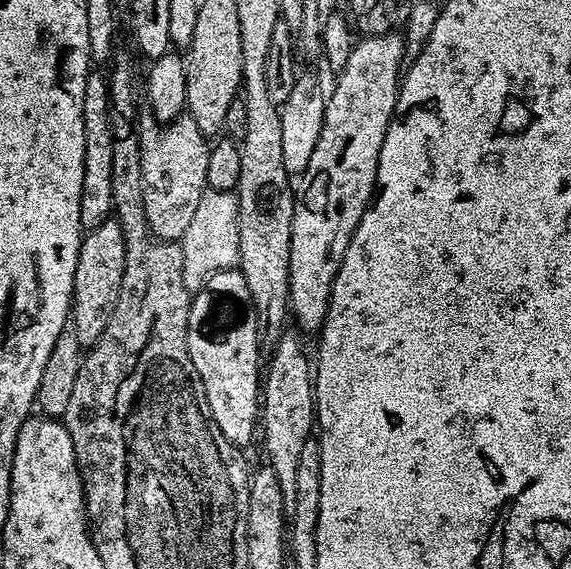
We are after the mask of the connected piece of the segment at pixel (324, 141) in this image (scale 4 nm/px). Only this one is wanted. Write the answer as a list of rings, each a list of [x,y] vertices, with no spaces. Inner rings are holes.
[[[379,31],[376,37],[356,40],[349,55],[349,63],[338,70],[335,86],[330,87],[324,111],[324,126],[320,138],[309,158],[308,167],[298,178],[293,207],[293,235],[289,251],[289,291],[291,292],[290,316],[300,325],[298,328],[318,331],[331,302],[333,279],[345,259],[349,239],[361,223],[361,215],[373,200],[377,186],[377,167],[381,155],[381,143],[385,143],[385,131],[396,116],[395,104],[399,98],[401,70],[405,65],[405,41],[395,31]]]

